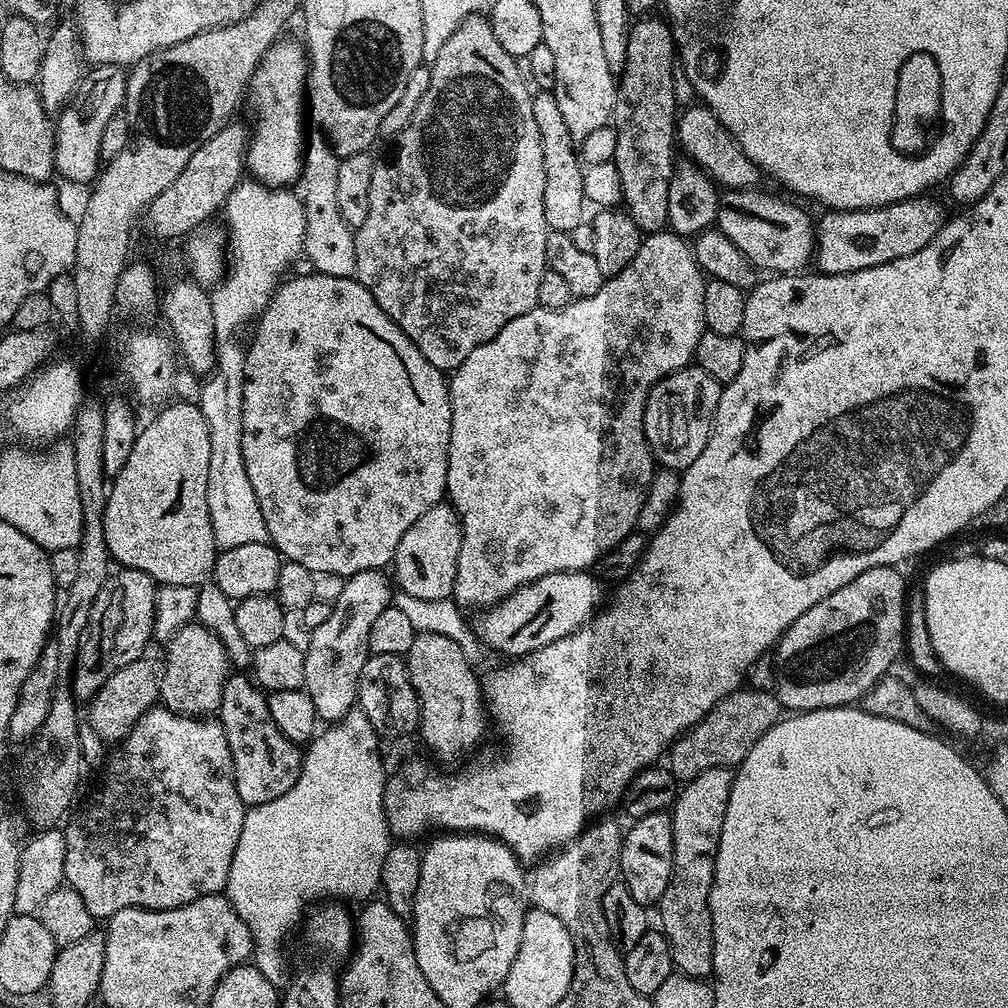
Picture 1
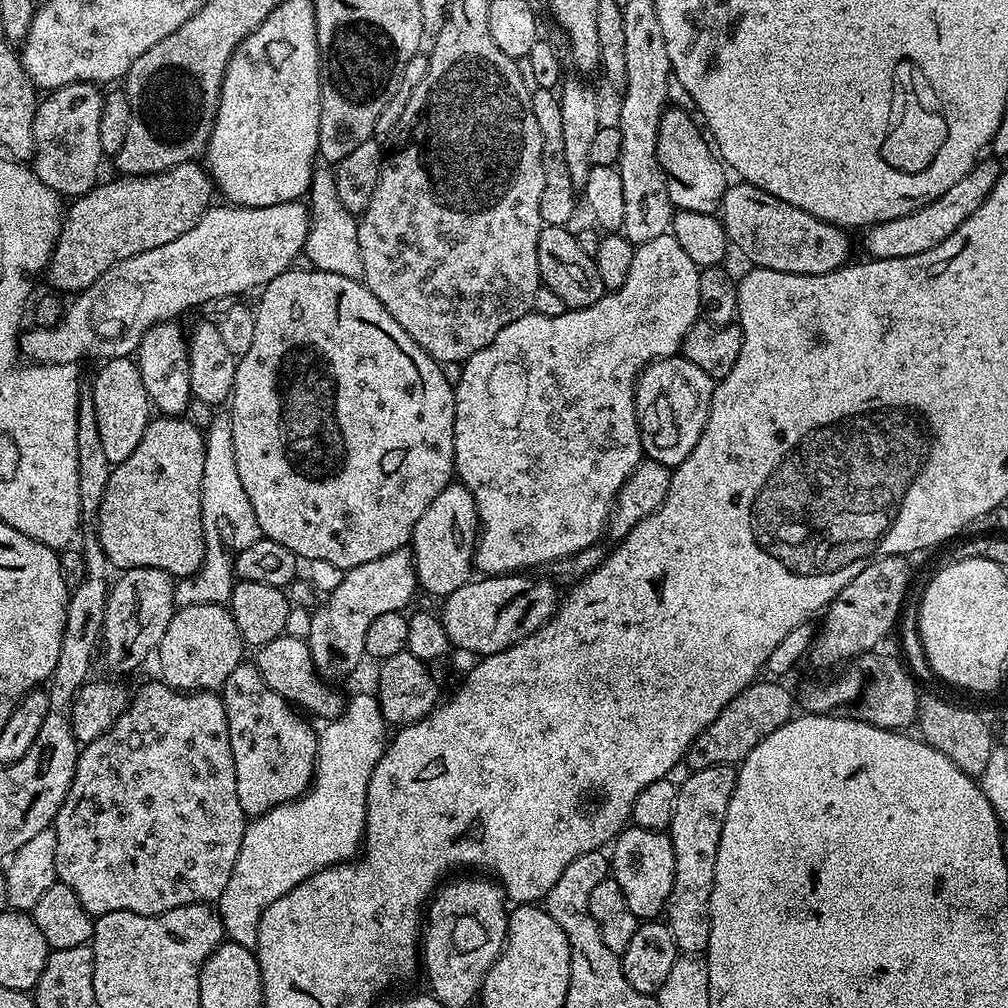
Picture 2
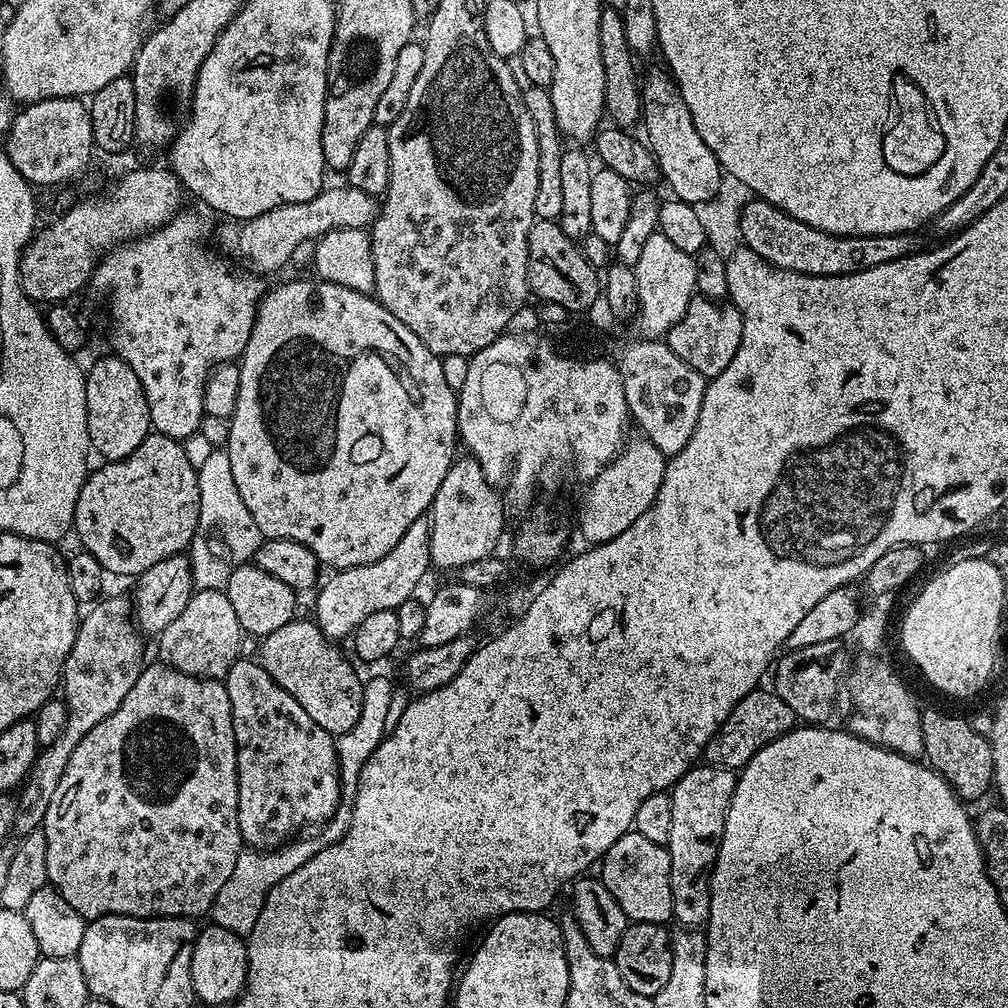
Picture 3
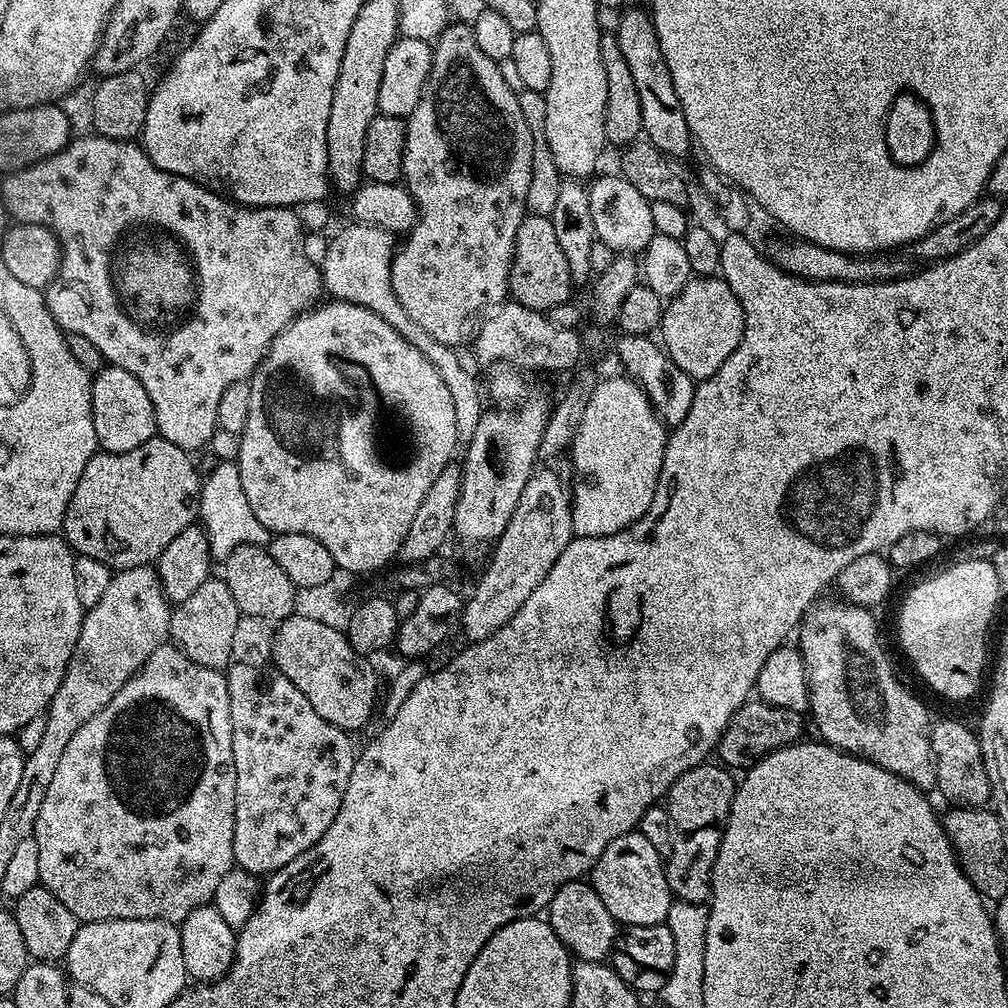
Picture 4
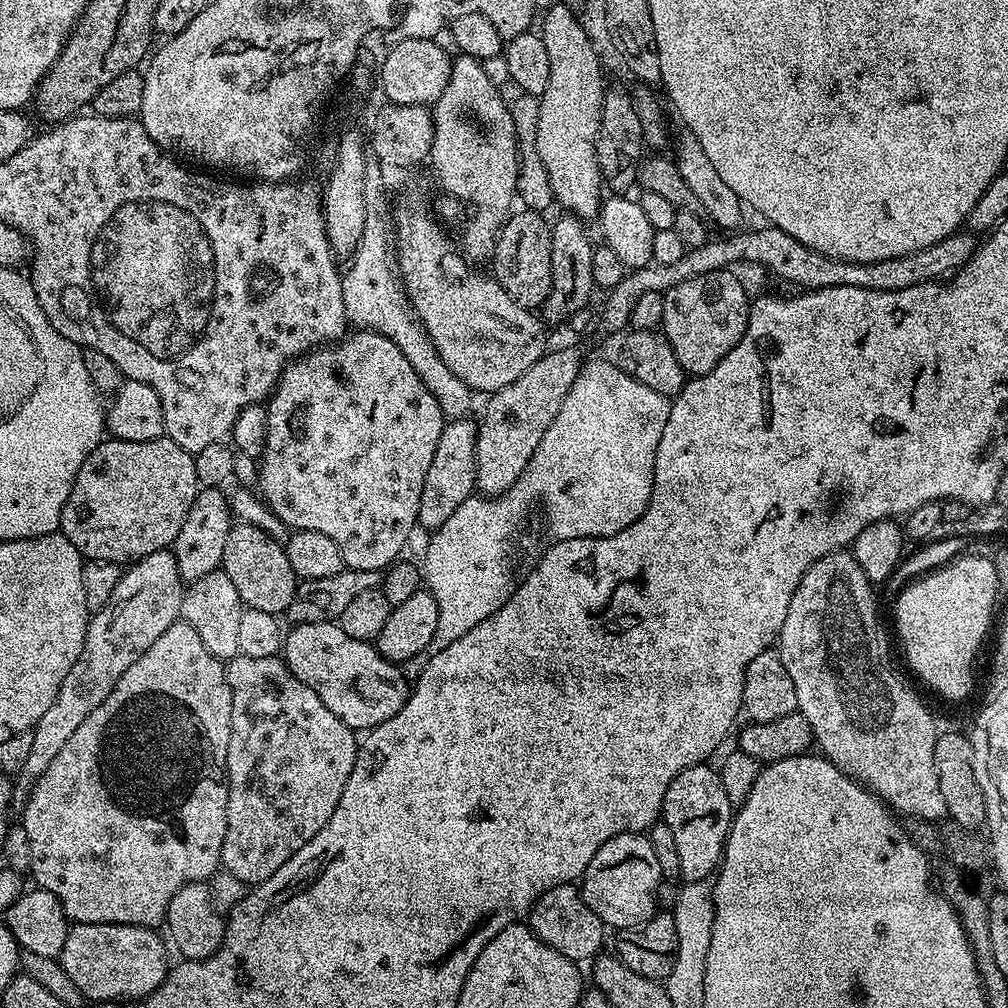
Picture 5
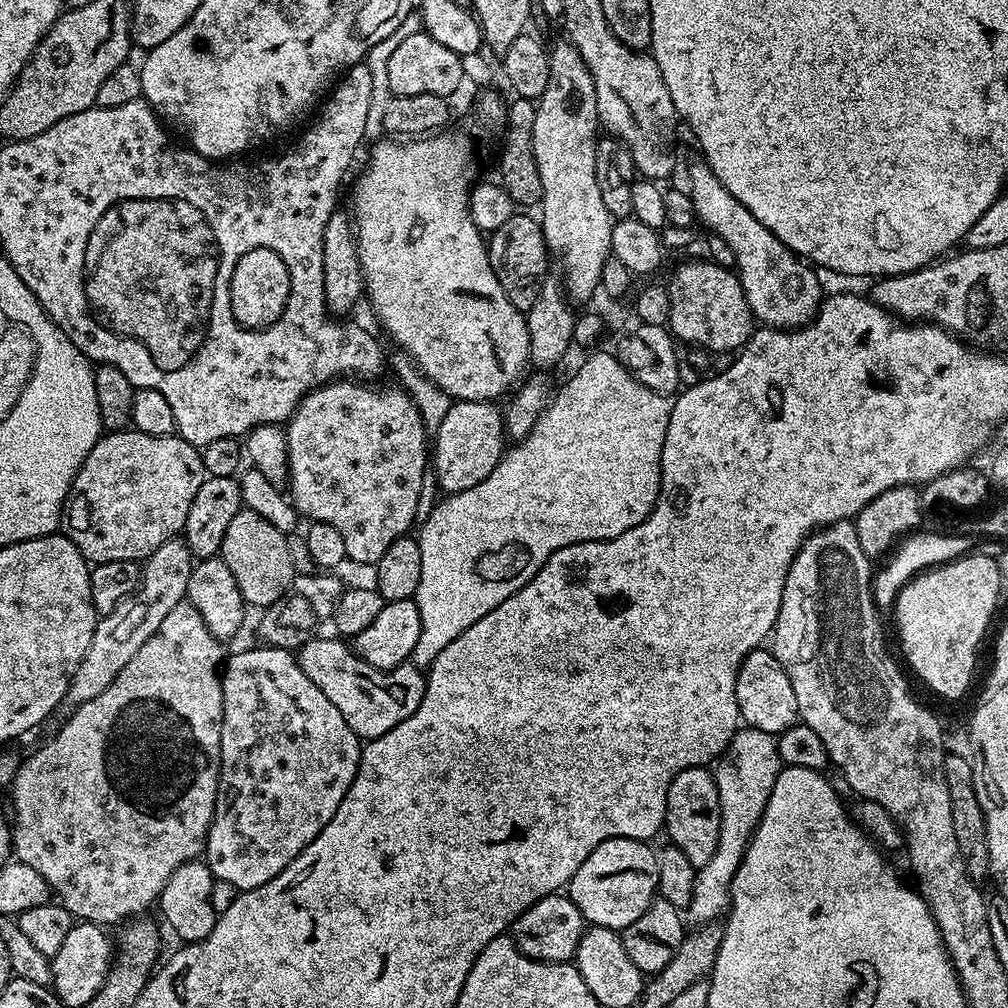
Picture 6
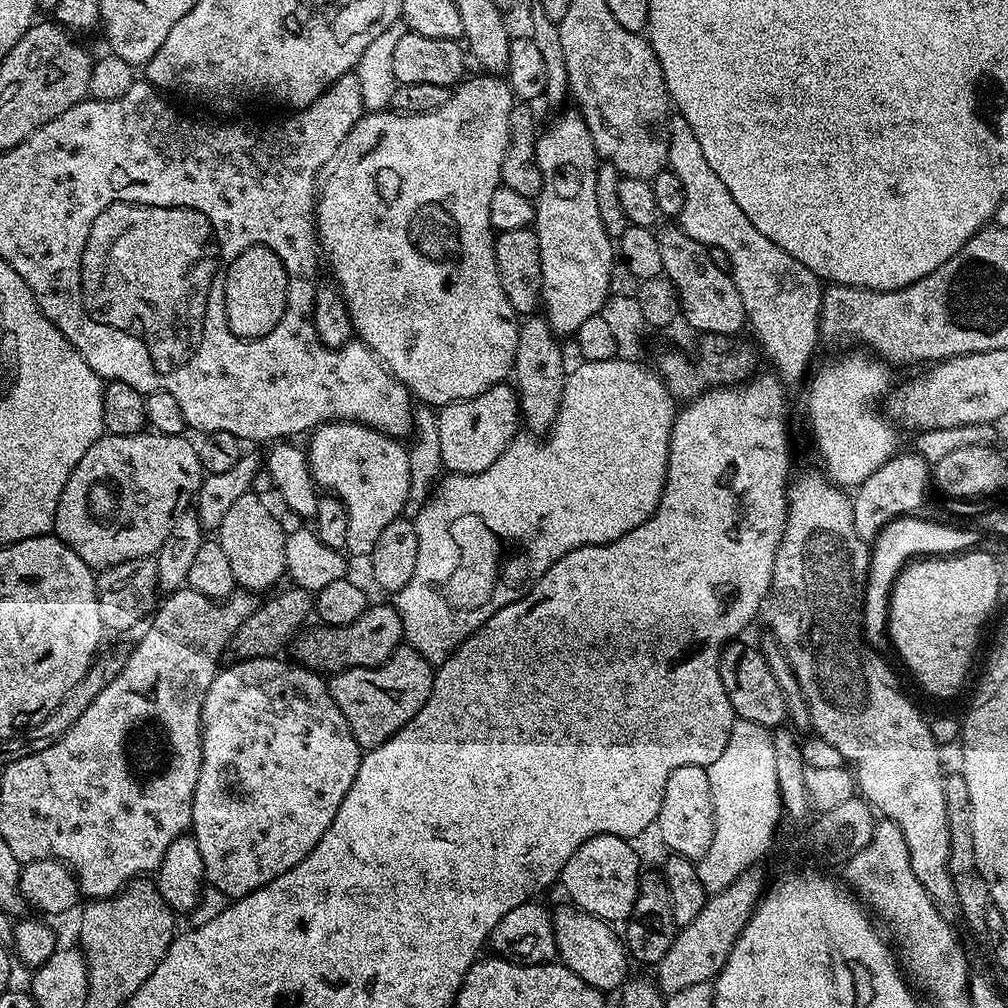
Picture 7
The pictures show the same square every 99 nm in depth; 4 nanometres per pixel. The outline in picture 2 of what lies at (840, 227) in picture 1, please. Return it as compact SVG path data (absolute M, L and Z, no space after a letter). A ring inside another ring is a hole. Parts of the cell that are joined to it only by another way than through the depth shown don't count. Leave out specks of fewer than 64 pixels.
M981 159L972 167L970 174L966 174L966 178L954 182L954 186L950 186L950 190L946 190L946 194L942 194L934 202L902 218L890 218L881 224L871 225L863 233L867 255L873 260L910 258L914 254L934 250L934 246L946 242L946 238L950 238L950 234L954 234L954 230L958 230L958 226L962 226L962 222L966 222L966 218L970 218L970 214L974 214L974 210L978 210L982 202L986 202L990 190L994 190L1002 171L1002 165L999 159L991 159Z

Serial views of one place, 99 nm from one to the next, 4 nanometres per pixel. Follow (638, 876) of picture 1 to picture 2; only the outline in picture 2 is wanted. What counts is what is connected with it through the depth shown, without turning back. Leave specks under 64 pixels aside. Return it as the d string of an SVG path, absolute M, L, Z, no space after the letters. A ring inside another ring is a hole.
M635 826L625 827L616 837L610 851L610 876L618 882L618 890L626 898L626 906L634 910L637 921L648 922L665 911L674 886L674 846L667 831L655 832Z

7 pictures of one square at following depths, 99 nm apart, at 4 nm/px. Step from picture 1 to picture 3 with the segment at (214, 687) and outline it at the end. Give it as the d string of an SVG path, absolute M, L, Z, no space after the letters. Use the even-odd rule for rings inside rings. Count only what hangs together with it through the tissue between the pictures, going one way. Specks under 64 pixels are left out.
M204 588L193 591L190 602L186 602L186 610L166 626L166 630L158 633L160 640L159 659L170 668L177 668L182 674L197 676L203 680L223 681L227 677L230 666L241 659L240 636L242 629L238 622L238 614L234 614L234 606L230 606L227 591L216 588Z

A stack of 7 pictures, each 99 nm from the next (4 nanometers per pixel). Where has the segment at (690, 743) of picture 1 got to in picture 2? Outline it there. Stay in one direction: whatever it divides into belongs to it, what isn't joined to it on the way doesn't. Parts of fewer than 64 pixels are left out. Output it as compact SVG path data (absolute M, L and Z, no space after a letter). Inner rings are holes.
M772 678L757 679L746 690L742 690L738 698L729 702L722 714L718 714L718 718L714 718L714 722L710 722L710 726L706 726L706 730L702 730L702 734L698 734L698 738L694 738L694 742L689 746L686 757L689 769L697 772L723 764L738 766L748 757L750 750L754 750L754 746L762 742L762 738L774 734L774 730L793 719L793 693L791 696L780 684L783 683Z

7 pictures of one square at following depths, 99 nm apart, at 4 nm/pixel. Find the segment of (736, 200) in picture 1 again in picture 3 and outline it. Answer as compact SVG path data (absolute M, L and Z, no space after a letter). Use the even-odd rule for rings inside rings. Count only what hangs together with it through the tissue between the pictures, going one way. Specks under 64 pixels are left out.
M759 198L751 199L743 208L740 234L743 245L754 250L764 261L770 262L776 268L810 276L845 276L860 273L884 262L911 256L920 248L917 237L911 233L874 236L831 235L791 218L784 211Z

